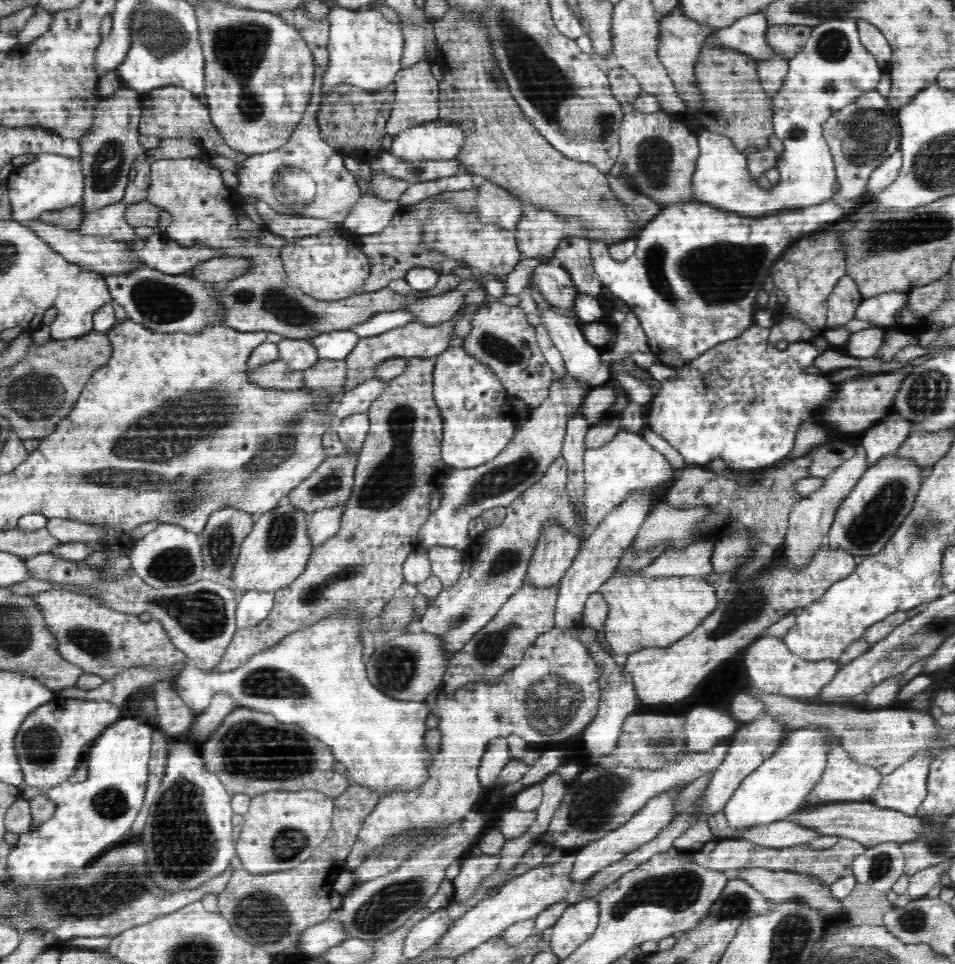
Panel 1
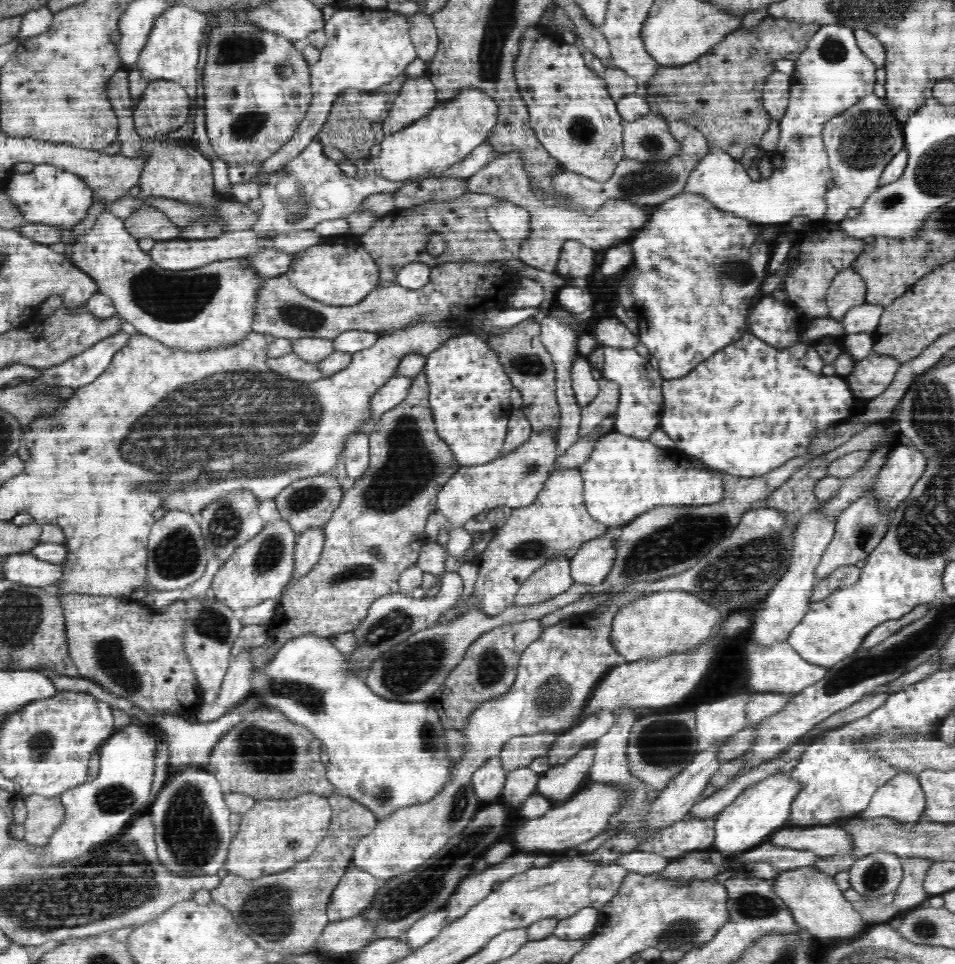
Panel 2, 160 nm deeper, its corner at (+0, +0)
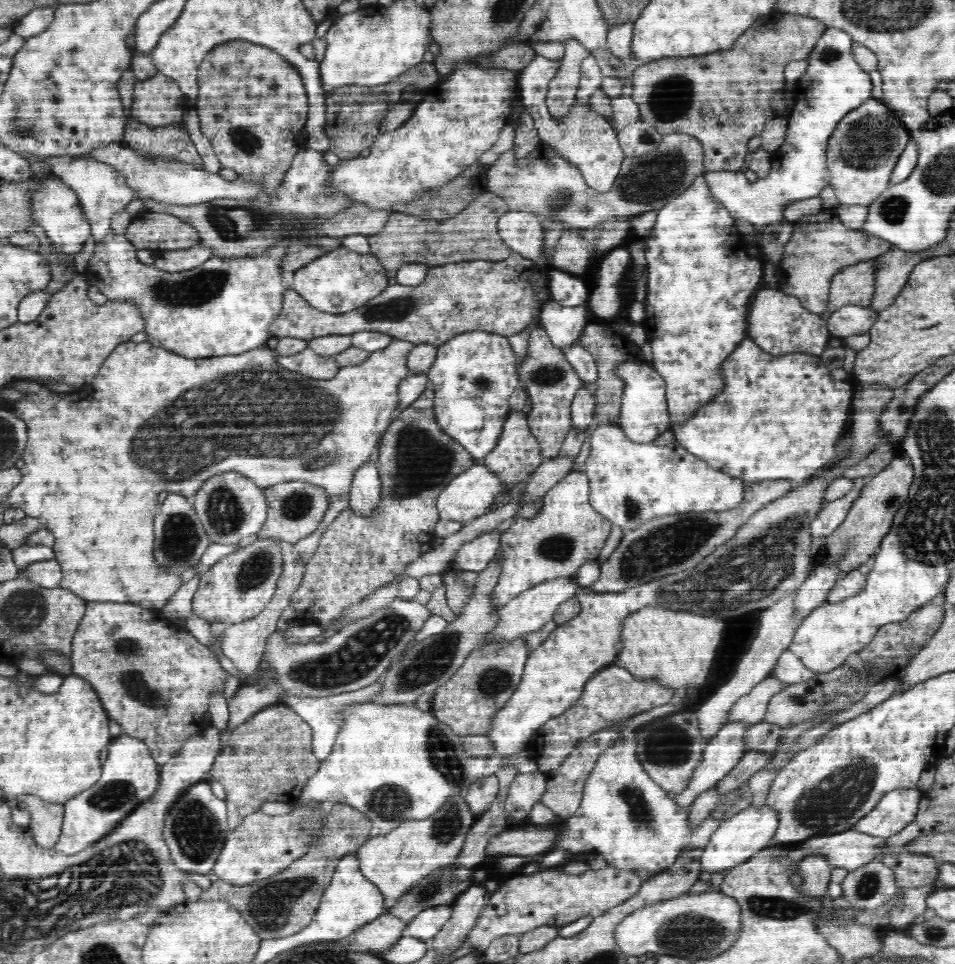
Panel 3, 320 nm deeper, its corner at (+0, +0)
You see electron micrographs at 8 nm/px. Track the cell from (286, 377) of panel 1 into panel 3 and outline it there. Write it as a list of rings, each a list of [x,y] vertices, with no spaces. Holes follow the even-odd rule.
[[[310,348],[290,356],[276,355],[276,361],[284,368],[313,379],[330,379],[340,370],[340,366],[333,362],[333,357],[317,355]]]

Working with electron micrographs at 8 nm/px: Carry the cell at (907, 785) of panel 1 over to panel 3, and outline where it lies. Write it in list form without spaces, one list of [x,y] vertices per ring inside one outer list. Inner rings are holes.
[[[918,788],[886,792],[874,810],[855,825],[855,830],[883,839],[901,832],[916,819],[919,804],[925,801],[924,795]]]

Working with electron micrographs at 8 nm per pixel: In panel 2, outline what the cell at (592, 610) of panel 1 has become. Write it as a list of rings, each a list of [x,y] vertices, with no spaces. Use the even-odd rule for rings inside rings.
[[[602,710],[591,715],[586,721],[582,721],[579,726],[568,730],[562,736],[557,736],[556,743],[547,753],[550,768],[563,765],[566,760],[586,749],[596,739],[604,736],[604,733],[613,728],[614,712]]]

